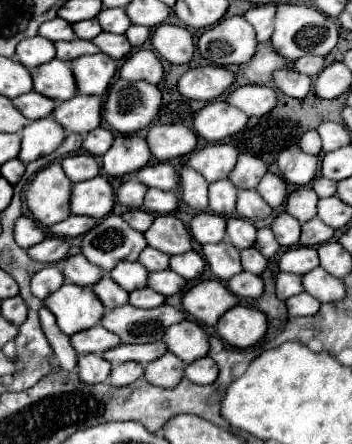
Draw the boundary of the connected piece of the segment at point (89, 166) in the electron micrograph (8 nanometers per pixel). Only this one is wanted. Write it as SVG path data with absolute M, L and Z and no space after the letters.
M81 153L81 155L69 155L61 161L63 165L63 171L65 175L77 183L77 181L85 181L85 179L91 179L95 175L99 175L99 163L93 155L87 155L87 153Z

